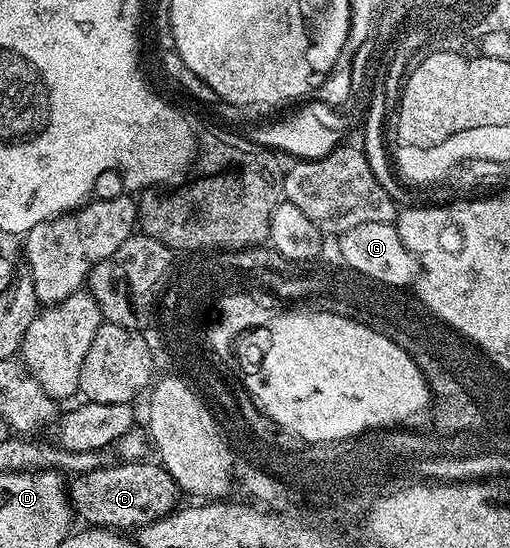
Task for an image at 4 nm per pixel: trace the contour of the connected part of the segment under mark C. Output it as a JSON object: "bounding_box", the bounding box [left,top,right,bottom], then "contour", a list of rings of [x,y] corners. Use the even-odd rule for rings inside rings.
{"bounding_box":[68,461,178,529],"contour":[[[113,461],[103,469],[76,476],[68,484],[69,501],[78,520],[110,529],[140,529],[170,515],[178,506],[177,482],[160,462]]]}

